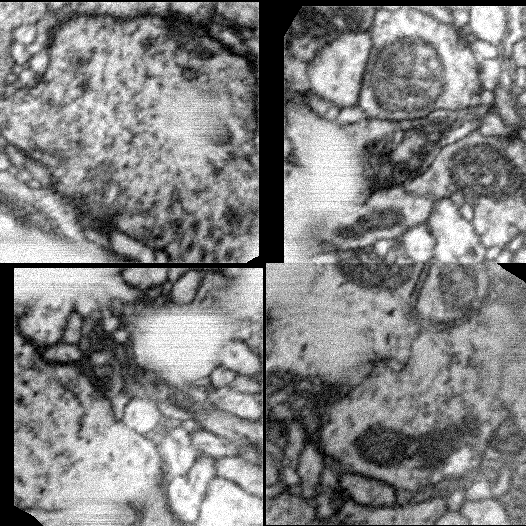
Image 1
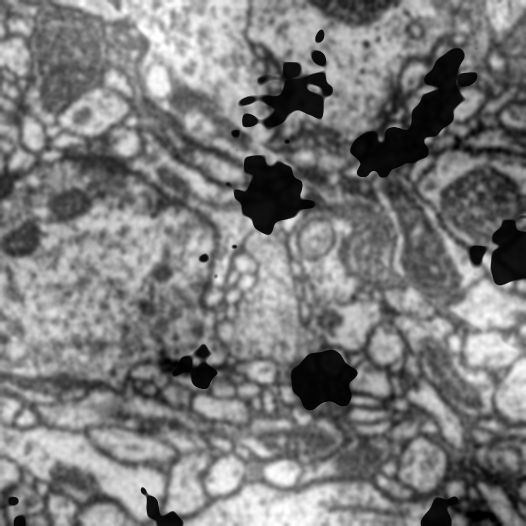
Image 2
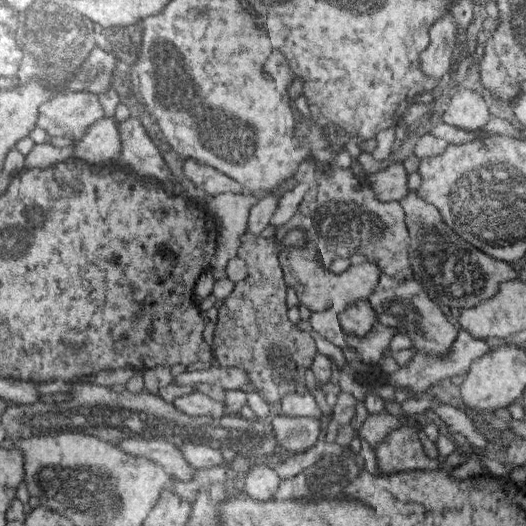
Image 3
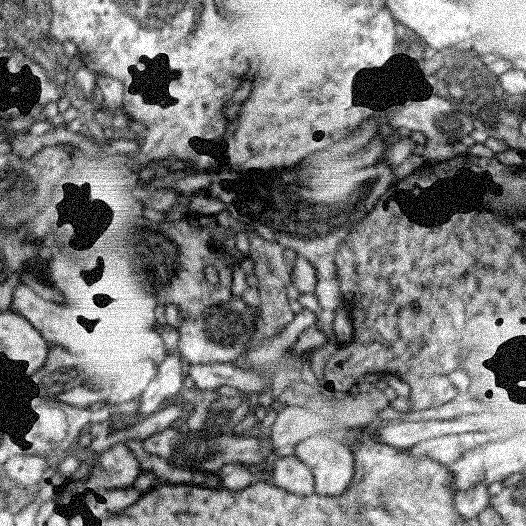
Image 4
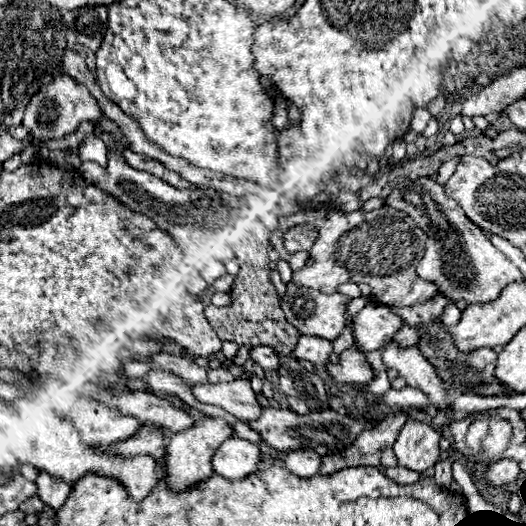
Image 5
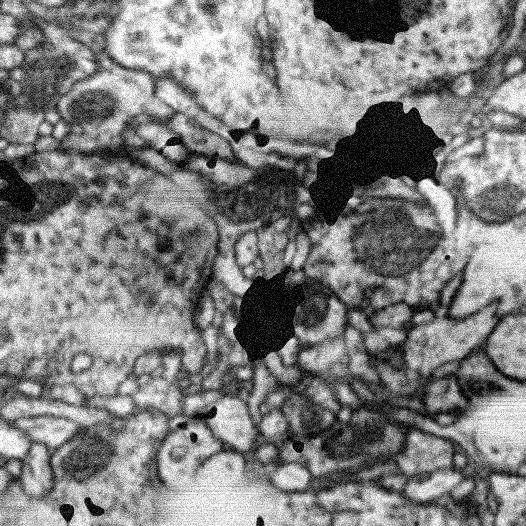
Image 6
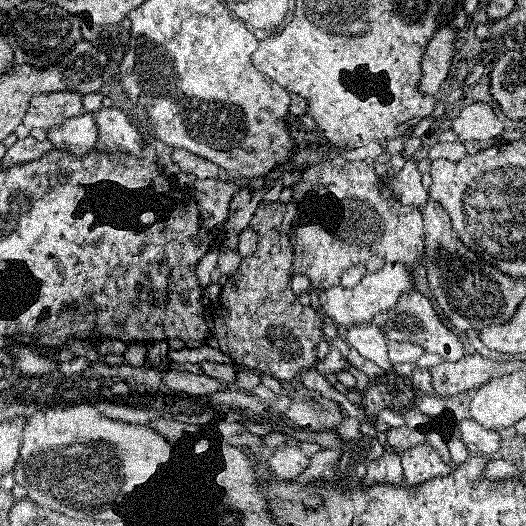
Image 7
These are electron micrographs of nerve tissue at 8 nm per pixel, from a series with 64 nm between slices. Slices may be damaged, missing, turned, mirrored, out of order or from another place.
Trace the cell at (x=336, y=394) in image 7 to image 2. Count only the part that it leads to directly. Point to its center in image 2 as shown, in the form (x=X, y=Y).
(x=298, y=413)

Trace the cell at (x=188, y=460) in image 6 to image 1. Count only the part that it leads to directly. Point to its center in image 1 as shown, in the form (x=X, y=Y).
(x=183, y=494)

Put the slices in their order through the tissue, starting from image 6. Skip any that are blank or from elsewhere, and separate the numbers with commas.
6, 4, 5, 2, 1, 3, 7

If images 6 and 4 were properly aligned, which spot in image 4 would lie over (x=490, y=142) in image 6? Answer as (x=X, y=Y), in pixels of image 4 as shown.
(x=32, y=125)

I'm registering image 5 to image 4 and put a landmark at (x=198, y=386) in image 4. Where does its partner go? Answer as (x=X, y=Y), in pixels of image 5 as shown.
(x=327, y=363)

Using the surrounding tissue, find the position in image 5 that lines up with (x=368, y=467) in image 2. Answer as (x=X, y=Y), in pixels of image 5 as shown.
(x=372, y=456)

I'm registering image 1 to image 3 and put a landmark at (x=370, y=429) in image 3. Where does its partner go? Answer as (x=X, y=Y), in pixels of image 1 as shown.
(x=78, y=330)

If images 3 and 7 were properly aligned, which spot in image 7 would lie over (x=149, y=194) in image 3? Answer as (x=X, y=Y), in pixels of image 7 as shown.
(x=133, y=182)

